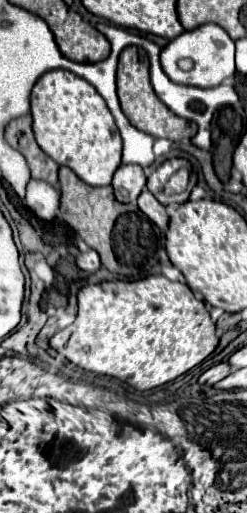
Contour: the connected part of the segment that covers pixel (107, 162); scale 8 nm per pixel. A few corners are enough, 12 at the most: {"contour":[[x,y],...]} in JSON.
{"contour":[[66,69],[32,89],[38,145],[110,185],[122,139],[106,101]]}

